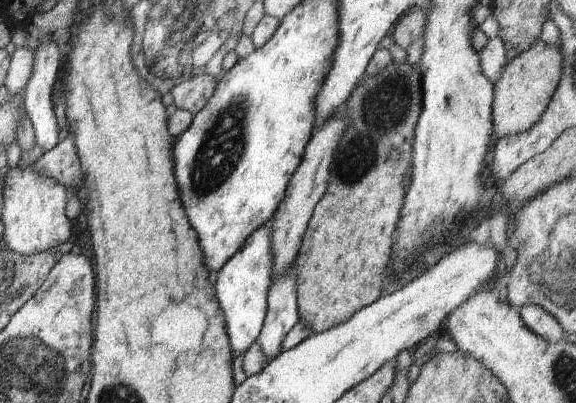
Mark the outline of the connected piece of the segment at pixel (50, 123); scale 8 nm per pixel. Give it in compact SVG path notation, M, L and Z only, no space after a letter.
M51 35L39 38L39 48L35 50L35 64L33 64L33 72L29 78L29 84L25 88L22 95L25 100L25 112L29 122L33 128L36 144L49 152L59 144L59 131L57 118L55 114L55 106L51 97L53 96L53 85L57 82L57 74L59 74L59 61L61 59L57 44L53 42Z

